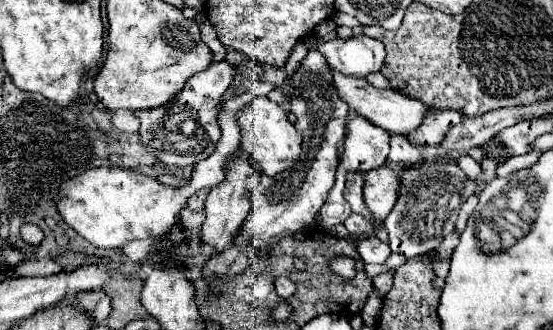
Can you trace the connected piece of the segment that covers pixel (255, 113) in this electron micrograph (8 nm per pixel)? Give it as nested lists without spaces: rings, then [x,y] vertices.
[[[257,97],[239,115],[241,145],[261,165],[265,175],[277,175],[289,169],[301,155],[301,133],[287,119],[287,111],[267,97]]]

